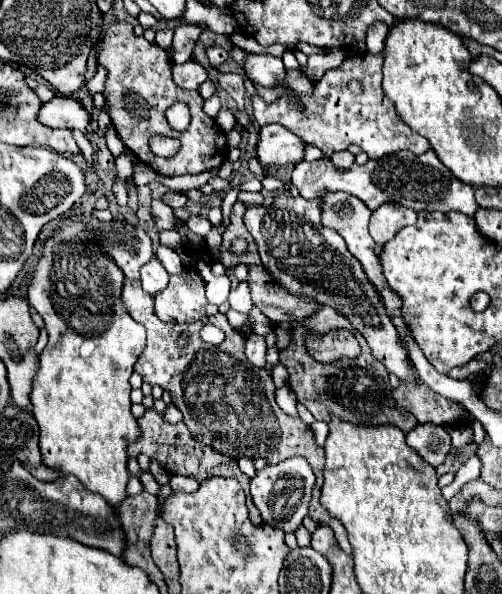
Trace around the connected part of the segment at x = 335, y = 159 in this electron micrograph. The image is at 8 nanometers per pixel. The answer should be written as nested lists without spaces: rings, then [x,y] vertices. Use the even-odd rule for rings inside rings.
[[[336,151],[336,153],[332,153],[330,161],[332,161],[338,169],[346,169],[346,167],[350,167],[350,165],[354,163],[354,155],[352,155],[350,151]]]

